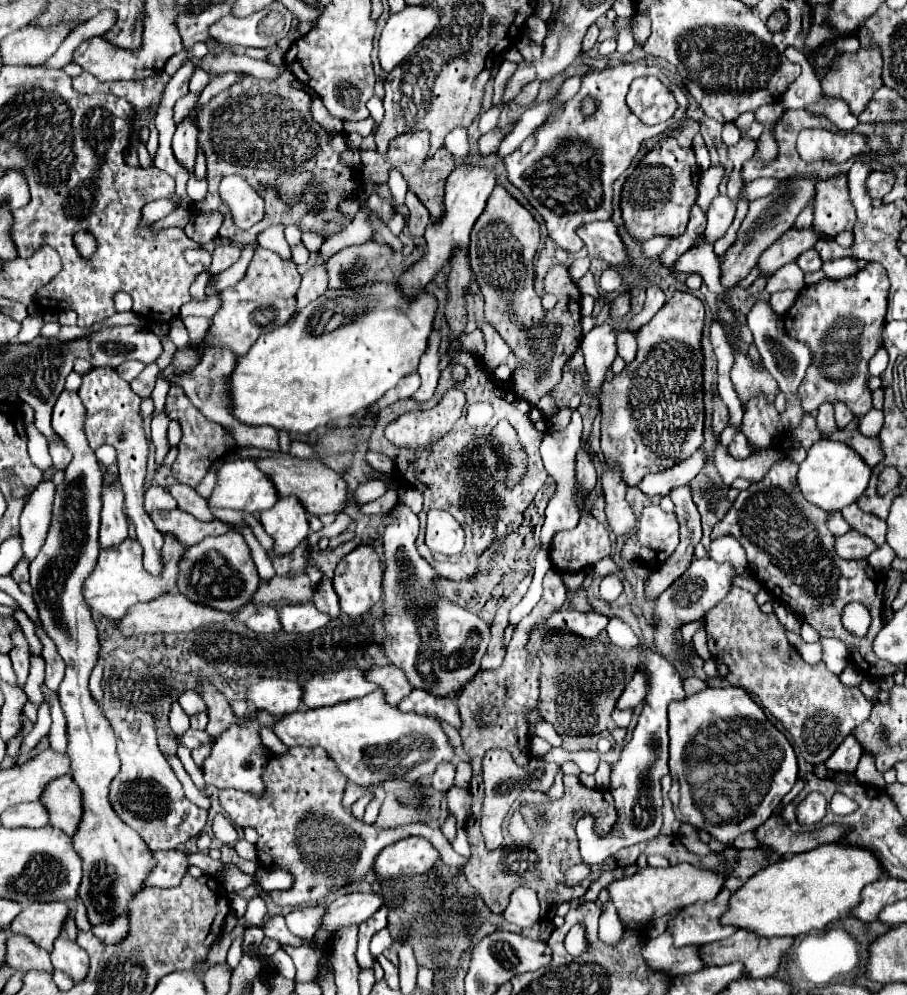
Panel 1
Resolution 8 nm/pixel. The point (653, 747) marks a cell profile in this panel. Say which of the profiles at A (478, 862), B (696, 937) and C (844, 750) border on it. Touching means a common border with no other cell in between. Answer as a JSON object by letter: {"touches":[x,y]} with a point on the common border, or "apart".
{"A":{"touches":[615,808]},"B":"apart","C":"apart"}

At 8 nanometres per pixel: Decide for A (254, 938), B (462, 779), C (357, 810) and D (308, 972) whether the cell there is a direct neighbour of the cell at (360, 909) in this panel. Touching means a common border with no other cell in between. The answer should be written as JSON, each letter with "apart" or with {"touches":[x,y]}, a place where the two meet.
{"A":"apart","B":"apart","C":"apart","D":{"touches":[326,930]}}

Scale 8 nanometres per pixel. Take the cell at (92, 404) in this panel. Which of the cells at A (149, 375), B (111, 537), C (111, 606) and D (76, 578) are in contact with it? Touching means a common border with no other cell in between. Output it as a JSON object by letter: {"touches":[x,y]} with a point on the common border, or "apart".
{"A":{"touches":[135,391]},"B":{"touches":[124,500]},"C":{"touches":[159,557]},"D":{"touches":[85,421]}}

